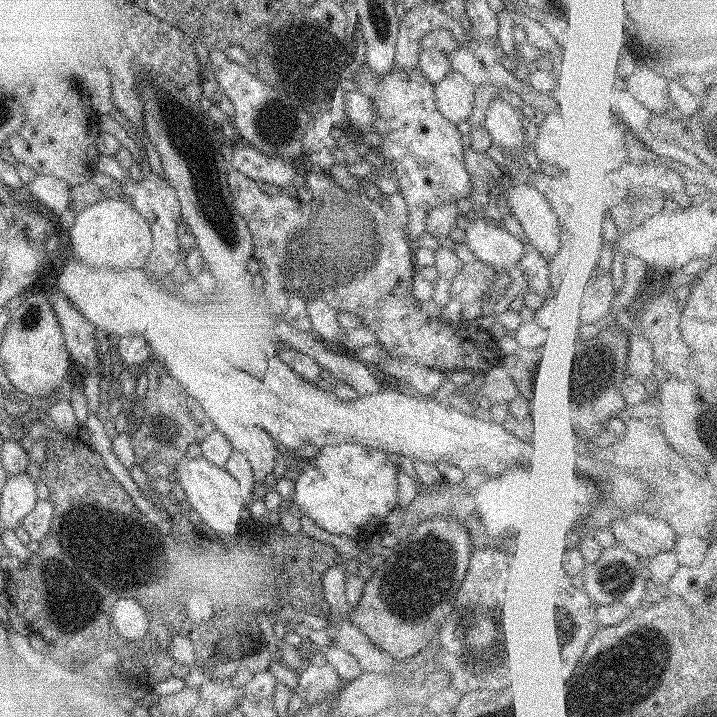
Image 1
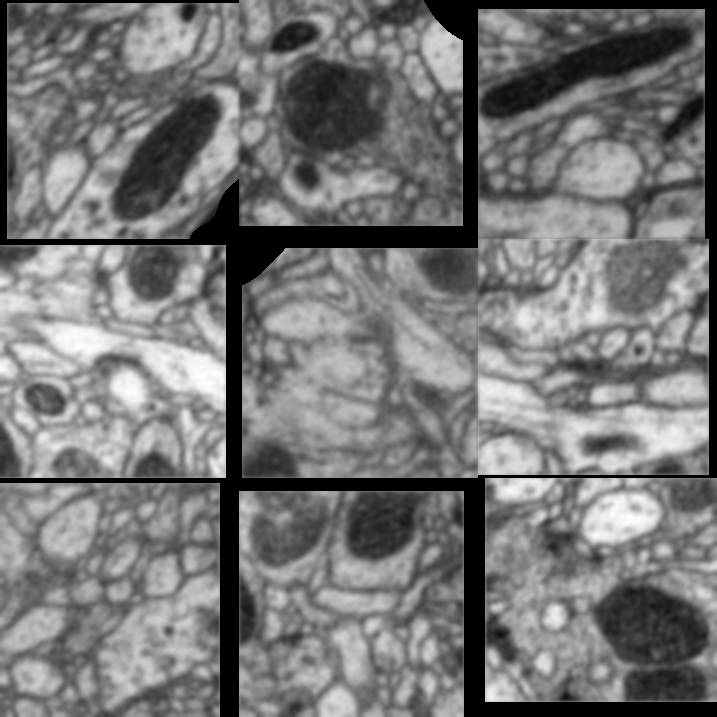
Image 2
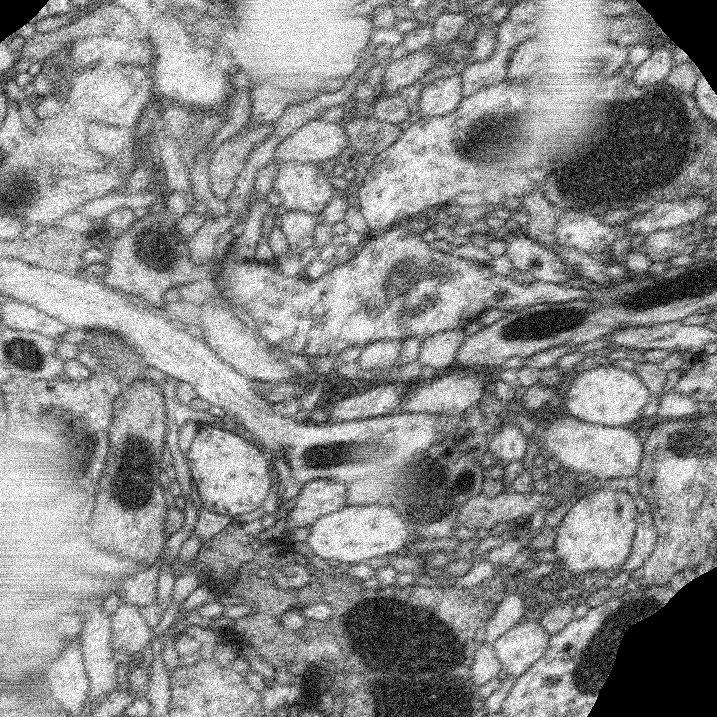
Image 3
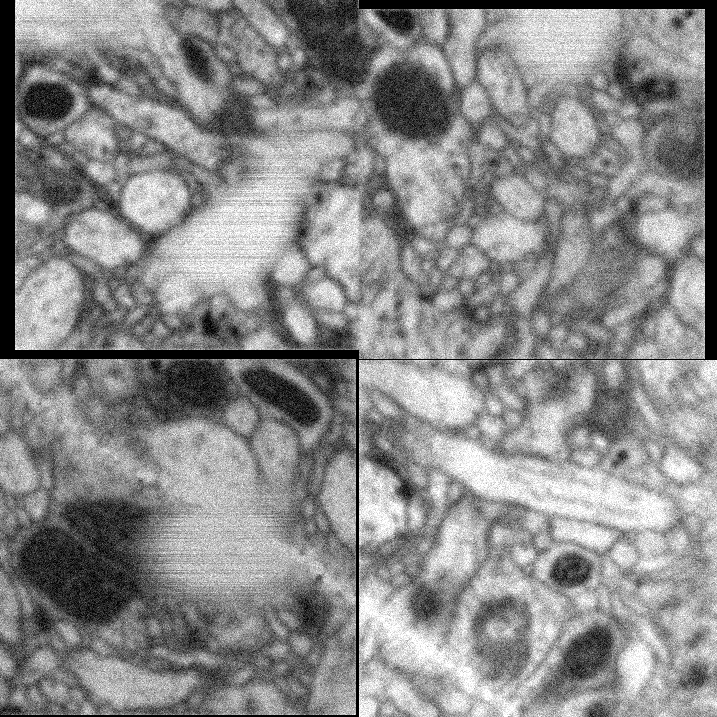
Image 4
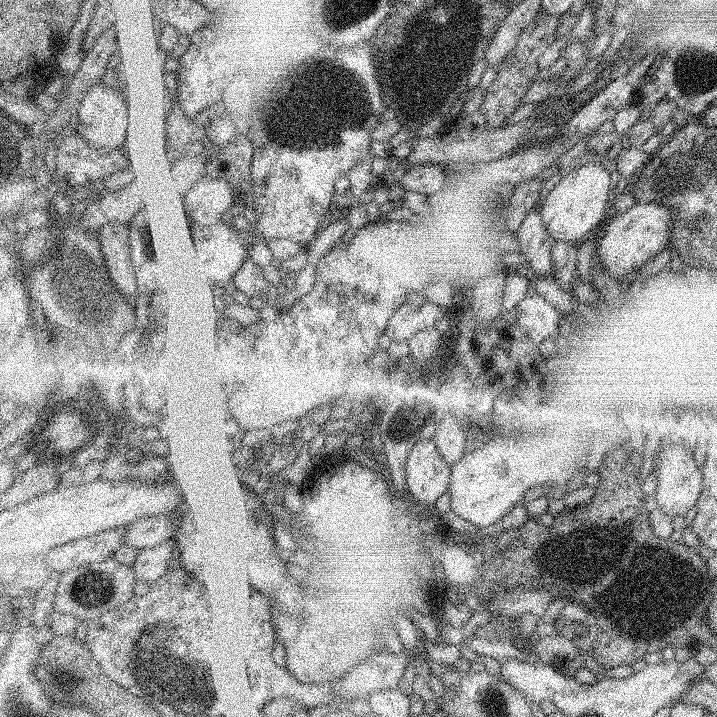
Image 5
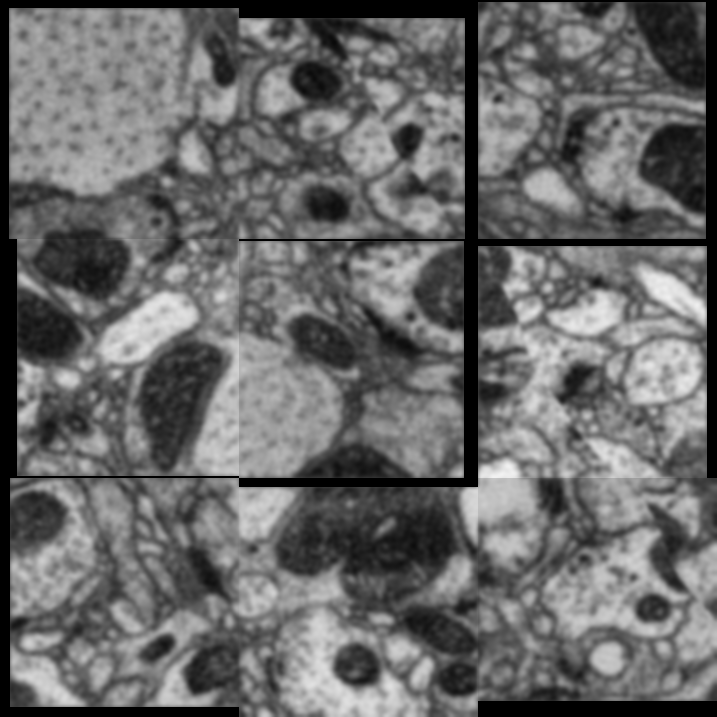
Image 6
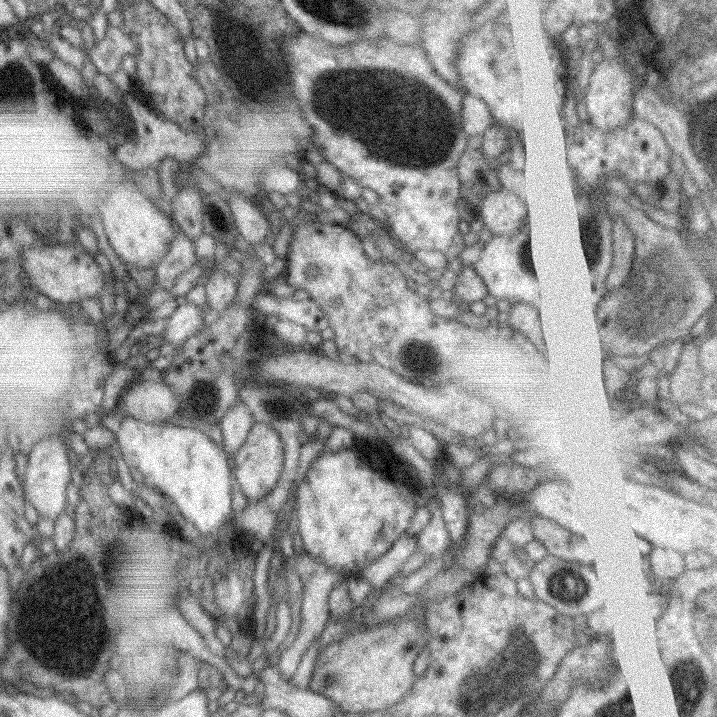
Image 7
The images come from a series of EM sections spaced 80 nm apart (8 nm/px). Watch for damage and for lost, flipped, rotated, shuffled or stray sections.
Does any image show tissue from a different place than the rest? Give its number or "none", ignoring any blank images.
6

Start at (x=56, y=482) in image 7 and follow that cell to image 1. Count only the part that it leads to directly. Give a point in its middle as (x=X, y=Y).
(x=18, y=496)

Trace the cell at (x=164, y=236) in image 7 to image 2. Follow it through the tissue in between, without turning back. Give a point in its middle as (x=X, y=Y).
(x=605, y=170)

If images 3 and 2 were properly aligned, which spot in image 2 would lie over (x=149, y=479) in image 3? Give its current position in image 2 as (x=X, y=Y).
(x=400, y=523)

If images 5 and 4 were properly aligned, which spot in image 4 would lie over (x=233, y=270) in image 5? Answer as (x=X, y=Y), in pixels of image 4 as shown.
(x=488, y=252)

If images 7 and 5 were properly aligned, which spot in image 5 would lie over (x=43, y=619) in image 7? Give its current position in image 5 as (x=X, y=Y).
(x=678, y=591)

